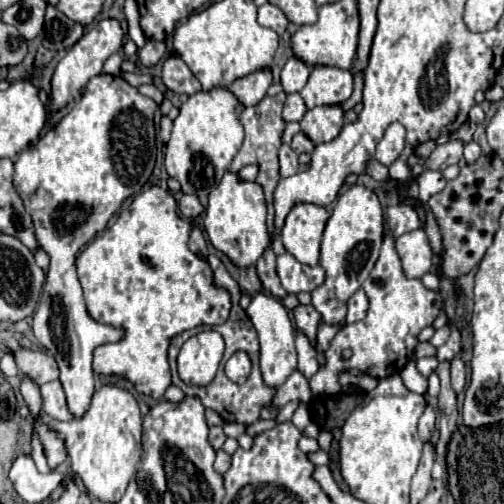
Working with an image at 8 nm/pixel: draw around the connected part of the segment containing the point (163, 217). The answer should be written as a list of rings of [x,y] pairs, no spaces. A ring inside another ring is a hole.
[[[154,185],[148,191],[138,193],[132,203],[120,211],[116,223],[88,243],[76,259],[90,317],[98,323],[124,327],[126,331],[122,341],[94,349],[94,371],[102,375],[124,375],[138,393],[150,395],[154,399],[162,399],[164,391],[170,387],[170,367],[166,359],[170,339],[176,333],[198,325],[224,323],[232,307],[228,291],[214,285],[208,263],[188,249],[190,229],[192,223],[178,213],[178,203],[172,193]]]

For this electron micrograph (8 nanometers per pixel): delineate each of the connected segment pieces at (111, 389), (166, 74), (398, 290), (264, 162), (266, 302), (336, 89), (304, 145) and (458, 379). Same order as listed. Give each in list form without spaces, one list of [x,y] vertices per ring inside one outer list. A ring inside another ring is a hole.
[[[102,385],[94,391],[88,411],[70,423],[54,423],[46,413],[40,415],[44,423],[66,439],[66,449],[72,461],[72,471],[82,479],[88,493],[96,499],[118,503],[126,491],[128,481],[136,473],[136,463],[140,461],[140,435],[142,435],[142,415],[136,397],[122,387]]]
[[[170,55],[162,63],[162,81],[174,93],[192,95],[192,93],[196,93],[196,91],[202,89],[200,81],[194,77],[194,73],[190,71],[190,67],[178,55]]]
[[[386,227],[380,257],[374,269],[370,271],[368,279],[362,283],[362,289],[366,291],[366,297],[370,301],[368,315],[362,321],[350,323],[336,333],[336,337],[330,343],[330,349],[324,353],[326,367],[320,367],[318,373],[310,379],[310,389],[314,395],[338,393],[340,391],[338,373],[342,369],[356,367],[362,373],[376,379],[384,379],[388,375],[400,373],[414,353],[414,347],[418,343],[418,333],[424,327],[430,327],[432,321],[438,317],[442,309],[440,291],[426,289],[420,279],[408,279],[404,275],[394,243],[396,239],[394,235],[388,235],[388,227]],[[344,349],[352,349],[350,359],[342,359]]]
[[[278,93],[274,97],[264,97],[258,105],[252,107],[244,107],[240,113],[240,121],[244,125],[244,143],[240,147],[240,151],[236,153],[234,161],[232,161],[232,169],[230,171],[240,171],[242,165],[250,165],[250,163],[258,163],[260,165],[260,173],[256,177],[256,183],[260,183],[264,187],[266,193],[266,201],[268,201],[268,231],[272,233],[272,219],[274,219],[274,211],[272,211],[272,191],[280,179],[278,175],[278,149],[280,149],[280,137],[282,131],[286,127],[286,123],[282,121],[280,113],[282,113],[282,105],[284,105],[286,95]]]
[[[260,291],[252,297],[252,303],[246,309],[246,313],[252,319],[252,323],[258,331],[258,337],[260,337],[260,371],[262,371],[262,377],[270,387],[280,387],[286,381],[286,377],[296,369],[296,349],[294,349],[296,331],[292,327],[290,315],[288,315],[286,307],[282,305],[282,301],[278,301],[276,297],[272,297],[264,291]]]
[[[314,67],[300,91],[308,109],[320,105],[342,105],[352,93],[352,73],[338,67]]]
[[[296,133],[290,147],[296,151],[296,155],[300,153],[312,153],[314,151],[314,143],[304,135],[304,133]]]
[[[456,357],[452,361],[450,373],[452,373],[452,389],[456,393],[460,393],[464,389],[464,385],[466,385],[466,365],[464,365],[464,361],[460,357]]]

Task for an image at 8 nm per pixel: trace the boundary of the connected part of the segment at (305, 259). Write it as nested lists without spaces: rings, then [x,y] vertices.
[[[302,203],[292,207],[282,229],[282,243],[300,263],[316,267],[320,263],[322,231],[330,213],[324,207]]]

